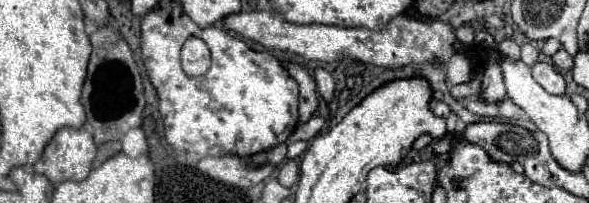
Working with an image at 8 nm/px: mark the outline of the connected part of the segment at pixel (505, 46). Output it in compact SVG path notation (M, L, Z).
M512 38L502 40L502 42L498 44L498 48L500 48L500 52L502 52L502 54L512 56L512 60L518 60L518 58L520 58L520 48L518 48L518 44L516 44Z

